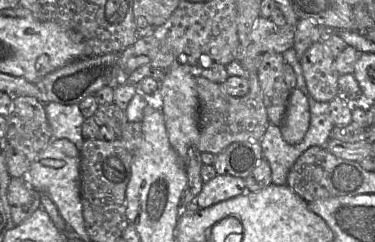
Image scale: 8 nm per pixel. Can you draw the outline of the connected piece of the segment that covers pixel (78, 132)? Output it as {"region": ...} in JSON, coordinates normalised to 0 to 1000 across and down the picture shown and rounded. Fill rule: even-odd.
{"region":[[[149,421],[117,430],[141,574],[181,574],[208,616],[224,591],[219,512],[227,496],[208,434],[168,434]]]}

